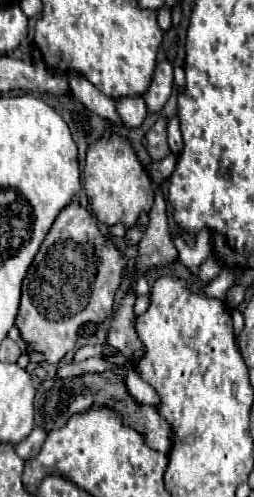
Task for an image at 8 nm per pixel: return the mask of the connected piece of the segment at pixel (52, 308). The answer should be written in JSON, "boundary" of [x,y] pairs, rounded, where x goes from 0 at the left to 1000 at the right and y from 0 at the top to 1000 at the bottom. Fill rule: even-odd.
{"boundary":[[[291,400],[220,437],[87,565],[87,602],[63,638],[79,678],[142,710],[165,710],[181,730],[228,734],[291,702],[315,654],[386,650],[441,634],[480,537],[488,521],[465,497],[386,465],[362,433]]]}

